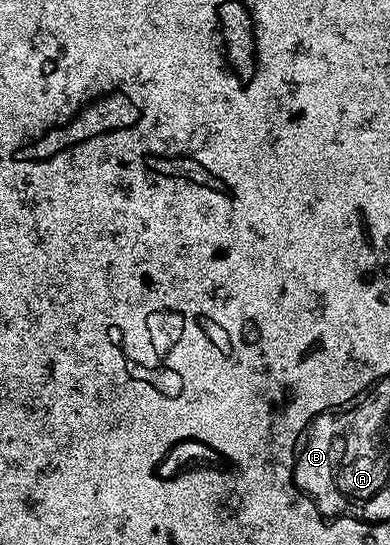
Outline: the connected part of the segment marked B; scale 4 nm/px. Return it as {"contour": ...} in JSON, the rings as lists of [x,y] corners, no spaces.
{"contour":[[[346,399],[337,401],[333,405],[327,405],[316,412],[306,414],[306,419],[300,424],[296,431],[296,440],[292,444],[292,492],[296,496],[307,502],[312,502],[318,506],[318,510],[326,514],[336,514],[340,516],[346,512],[352,504],[346,504],[338,494],[334,494],[334,476],[342,472],[334,472],[336,468],[346,466],[346,456],[348,456],[348,442],[352,434],[366,434],[364,430],[356,430],[356,416]]]}

